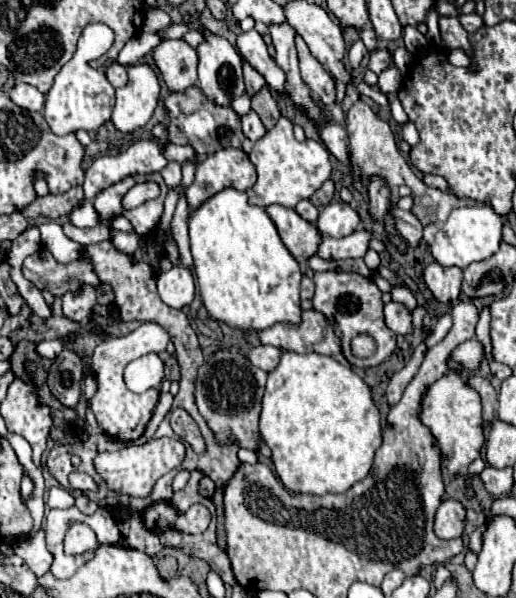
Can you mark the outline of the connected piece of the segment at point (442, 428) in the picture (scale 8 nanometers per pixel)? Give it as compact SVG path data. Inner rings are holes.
M451 370L447 376L439 378L433 386L429 386L429 392L421 404L421 422L433 432L437 438L441 454L451 454L443 458L443 468L449 472L449 476L457 476L457 470L467 468L475 458L479 458L483 448L483 418L481 418L481 400L479 394L455 372Z

